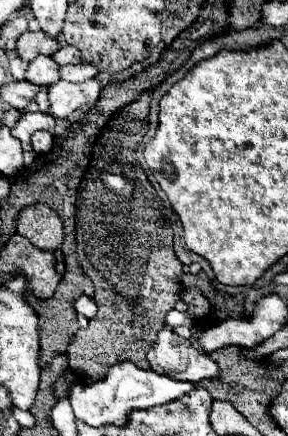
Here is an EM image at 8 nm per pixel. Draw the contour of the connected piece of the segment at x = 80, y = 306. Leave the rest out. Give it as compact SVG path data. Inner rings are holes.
M79 296L77 302L75 302L75 310L87 318L93 318L97 314L97 304L93 298L89 296Z

